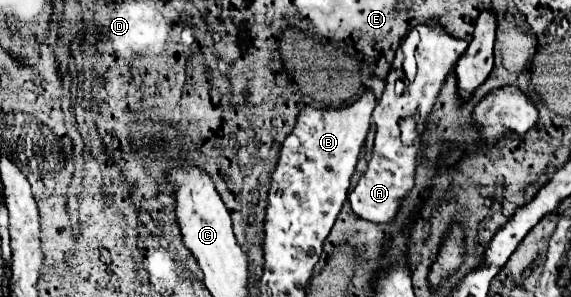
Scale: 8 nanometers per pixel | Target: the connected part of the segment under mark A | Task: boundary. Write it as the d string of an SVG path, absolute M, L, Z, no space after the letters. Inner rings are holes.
M440 22L418 24L416 30L420 32L420 44L416 48L416 62L418 62L416 76L412 82L406 80L406 74L402 70L402 56L396 54L390 74L386 78L384 94L372 112L372 118L374 118L378 130L376 130L376 140L374 140L374 148L372 148L372 158L368 162L368 170L364 172L364 176L360 178L360 182L348 196L354 214L364 220L370 220L370 222L390 222L396 214L396 208L400 206L400 200L414 186L414 168L416 168L418 146L402 144L398 122L408 116L420 116L420 130L424 130L426 116L430 114L430 110L436 102L436 96L440 92L440 86L444 84L444 78L448 76L448 72L456 66L458 58L468 48L466 40L450 34L446 30L446 26L442 26ZM398 82L402 82L400 92L398 92Z

